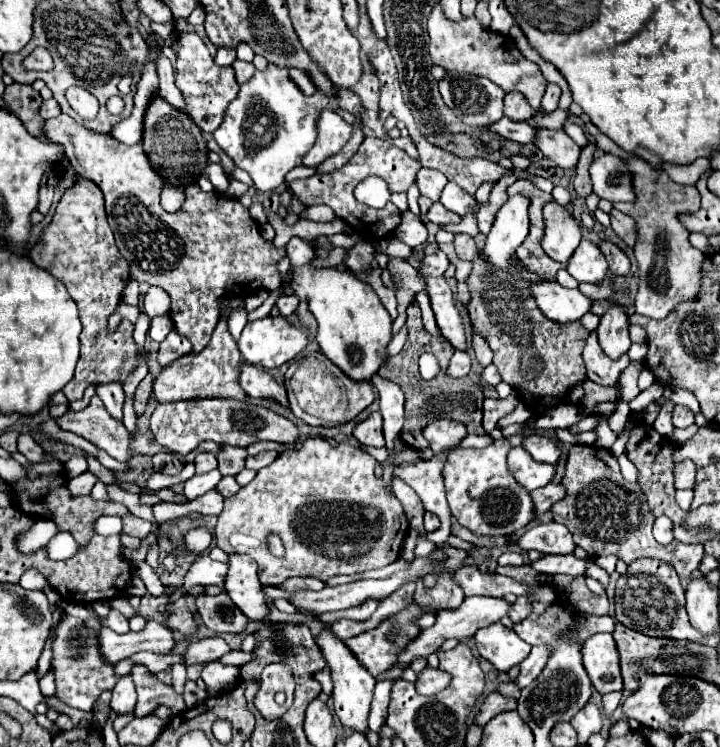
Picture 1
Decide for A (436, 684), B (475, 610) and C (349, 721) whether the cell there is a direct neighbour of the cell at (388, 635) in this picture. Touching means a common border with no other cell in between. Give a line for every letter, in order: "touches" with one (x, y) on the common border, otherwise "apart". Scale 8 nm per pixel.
A: apart
B: touches (398, 655)
C: touches (358, 659)

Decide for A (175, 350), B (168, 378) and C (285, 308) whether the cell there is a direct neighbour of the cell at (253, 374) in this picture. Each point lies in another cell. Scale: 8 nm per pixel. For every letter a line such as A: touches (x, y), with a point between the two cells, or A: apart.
A: apart
B: touches (239, 381)
C: apart

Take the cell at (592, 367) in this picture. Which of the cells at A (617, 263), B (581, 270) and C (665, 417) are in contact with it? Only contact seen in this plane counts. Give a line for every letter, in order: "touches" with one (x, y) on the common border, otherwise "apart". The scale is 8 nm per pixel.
A: apart
B: apart
C: apart

